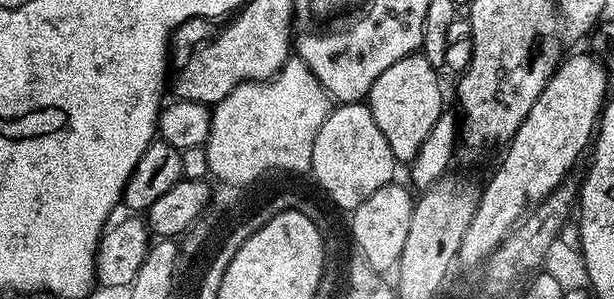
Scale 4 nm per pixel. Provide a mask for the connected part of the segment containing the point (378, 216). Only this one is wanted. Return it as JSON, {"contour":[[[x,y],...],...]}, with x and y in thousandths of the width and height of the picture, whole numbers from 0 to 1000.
{"contour":[[[650,609],[621,622],[621,635],[601,649],[601,662],[594,662],[594,676],[588,676],[588,689],[581,689],[570,712],[572,789],[578,799],[578,829],[599,866],[601,890],[622,916],[632,906],[629,896],[642,900],[648,886],[653,836],[660,836],[666,729],[673,729],[676,699],[671,632],[663,629],[655,629]]]}

